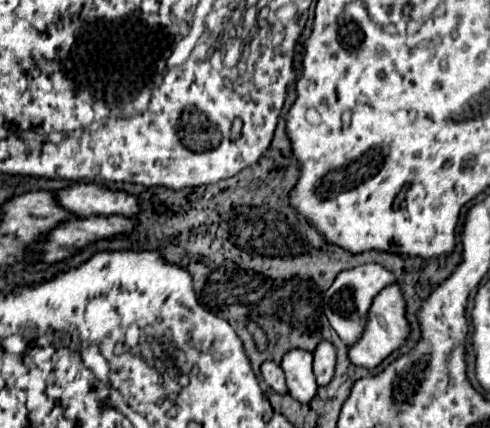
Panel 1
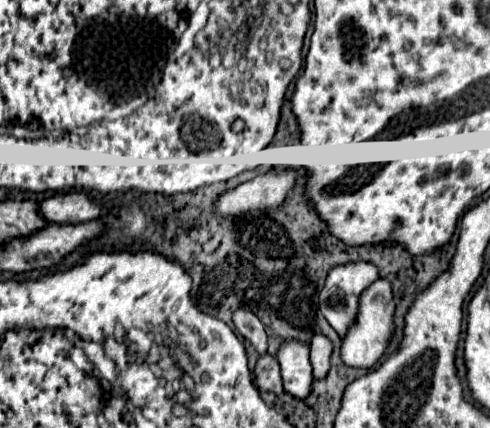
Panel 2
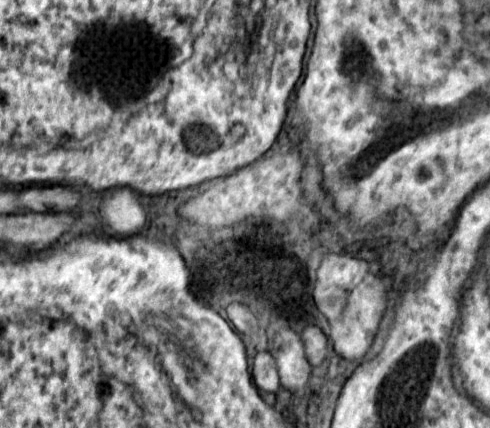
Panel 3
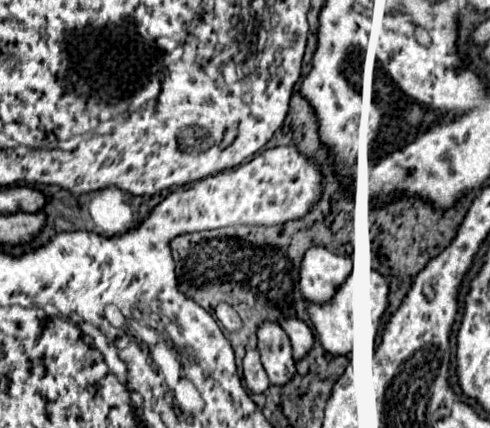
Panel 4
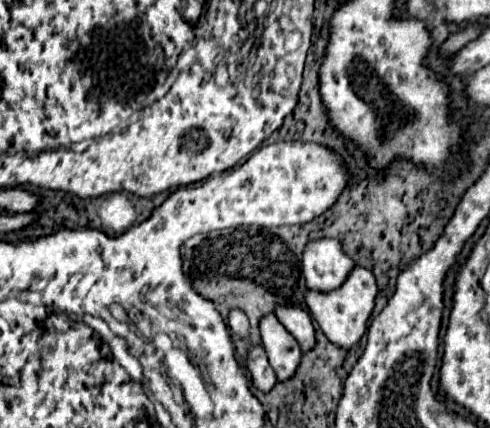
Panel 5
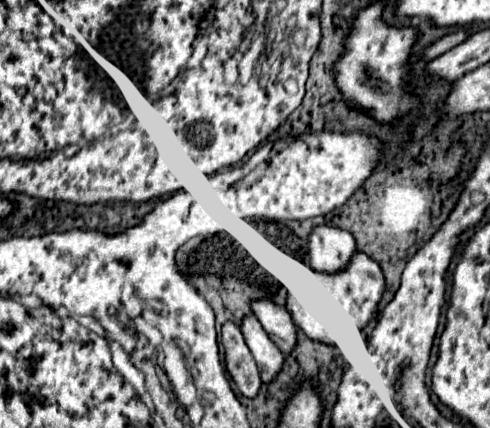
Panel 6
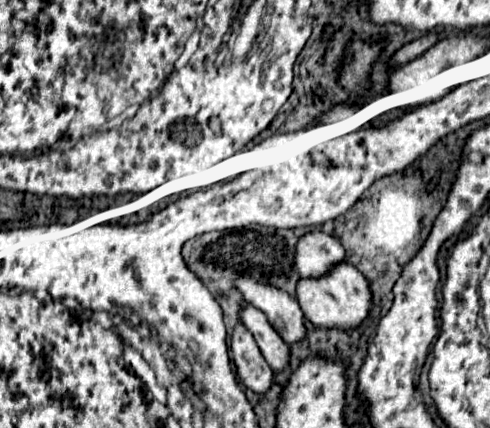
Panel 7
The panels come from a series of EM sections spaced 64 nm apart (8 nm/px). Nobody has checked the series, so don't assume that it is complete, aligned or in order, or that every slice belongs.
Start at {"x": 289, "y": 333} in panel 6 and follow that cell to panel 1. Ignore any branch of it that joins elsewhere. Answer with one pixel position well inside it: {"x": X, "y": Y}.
{"x": 325, "y": 358}

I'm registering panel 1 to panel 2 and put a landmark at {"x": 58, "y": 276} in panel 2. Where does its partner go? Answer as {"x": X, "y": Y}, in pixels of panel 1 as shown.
{"x": 58, "y": 266}

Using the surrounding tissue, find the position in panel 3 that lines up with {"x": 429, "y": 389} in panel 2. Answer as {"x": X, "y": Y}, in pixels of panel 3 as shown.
{"x": 429, "y": 381}

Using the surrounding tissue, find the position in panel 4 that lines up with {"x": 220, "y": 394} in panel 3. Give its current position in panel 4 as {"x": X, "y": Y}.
{"x": 211, "y": 394}

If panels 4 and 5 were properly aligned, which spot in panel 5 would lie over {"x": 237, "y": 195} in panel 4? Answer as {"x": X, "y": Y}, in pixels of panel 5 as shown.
{"x": 242, "y": 195}

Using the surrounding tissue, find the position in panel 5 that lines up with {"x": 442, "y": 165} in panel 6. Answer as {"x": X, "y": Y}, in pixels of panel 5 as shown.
{"x": 434, "y": 171}

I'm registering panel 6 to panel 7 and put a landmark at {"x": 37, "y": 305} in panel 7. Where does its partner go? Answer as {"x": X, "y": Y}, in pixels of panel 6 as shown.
{"x": 28, "y": 308}

